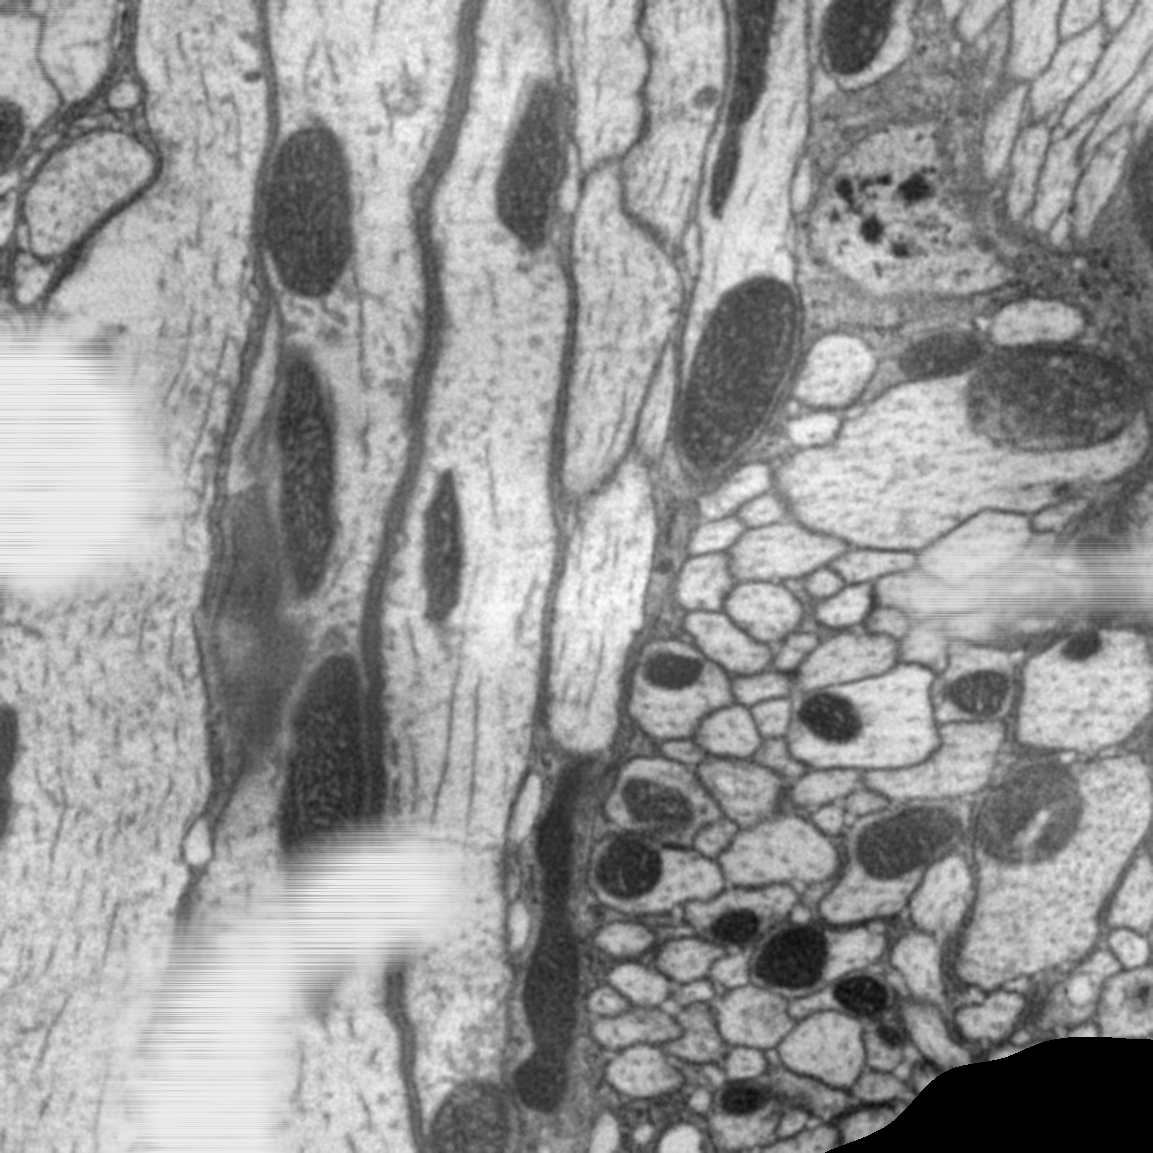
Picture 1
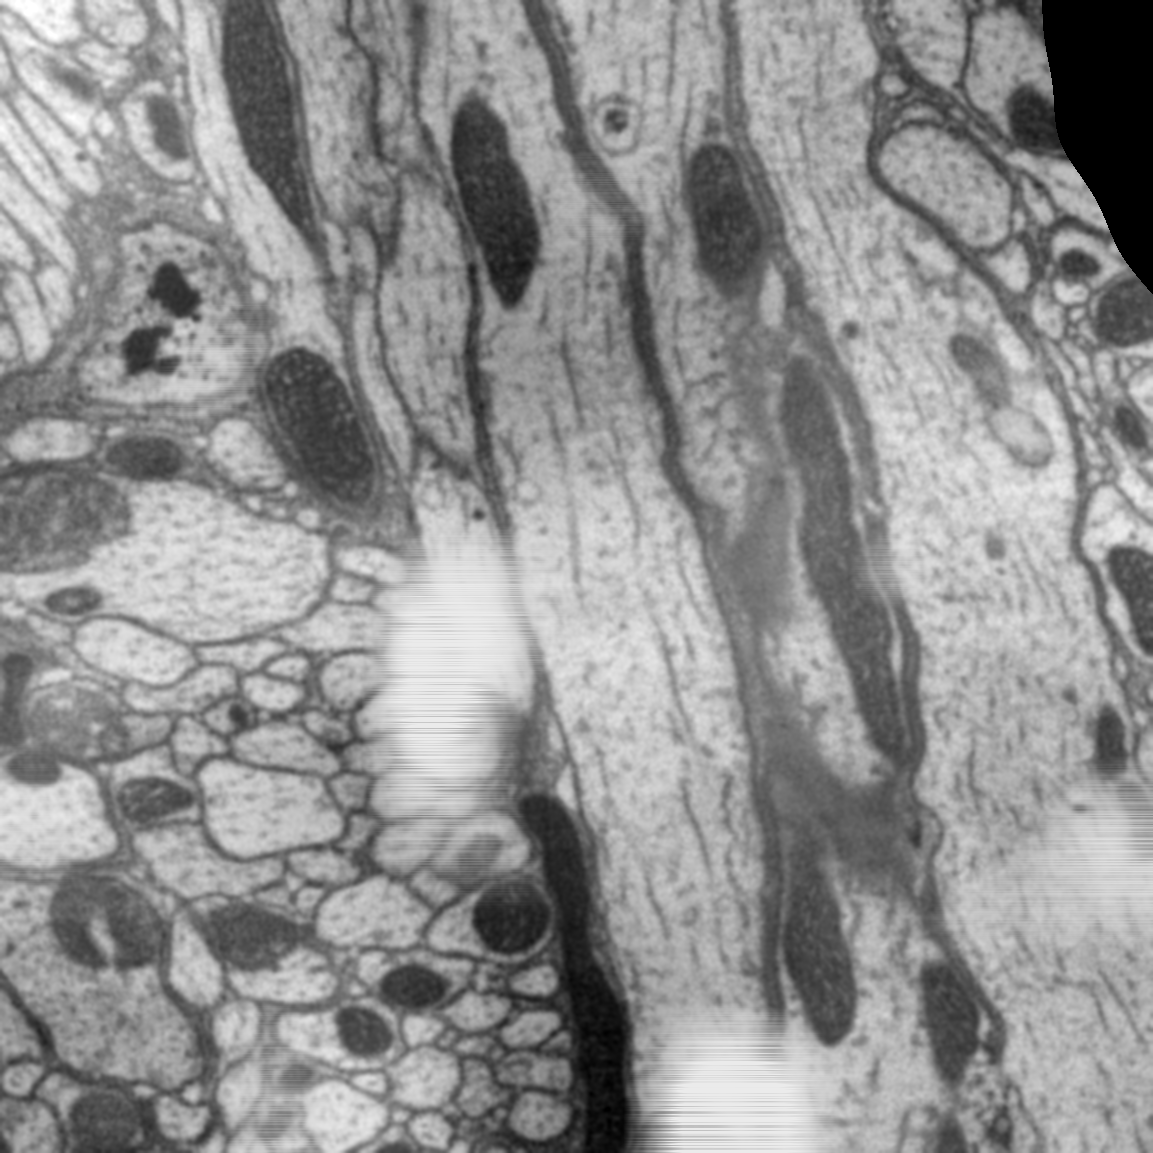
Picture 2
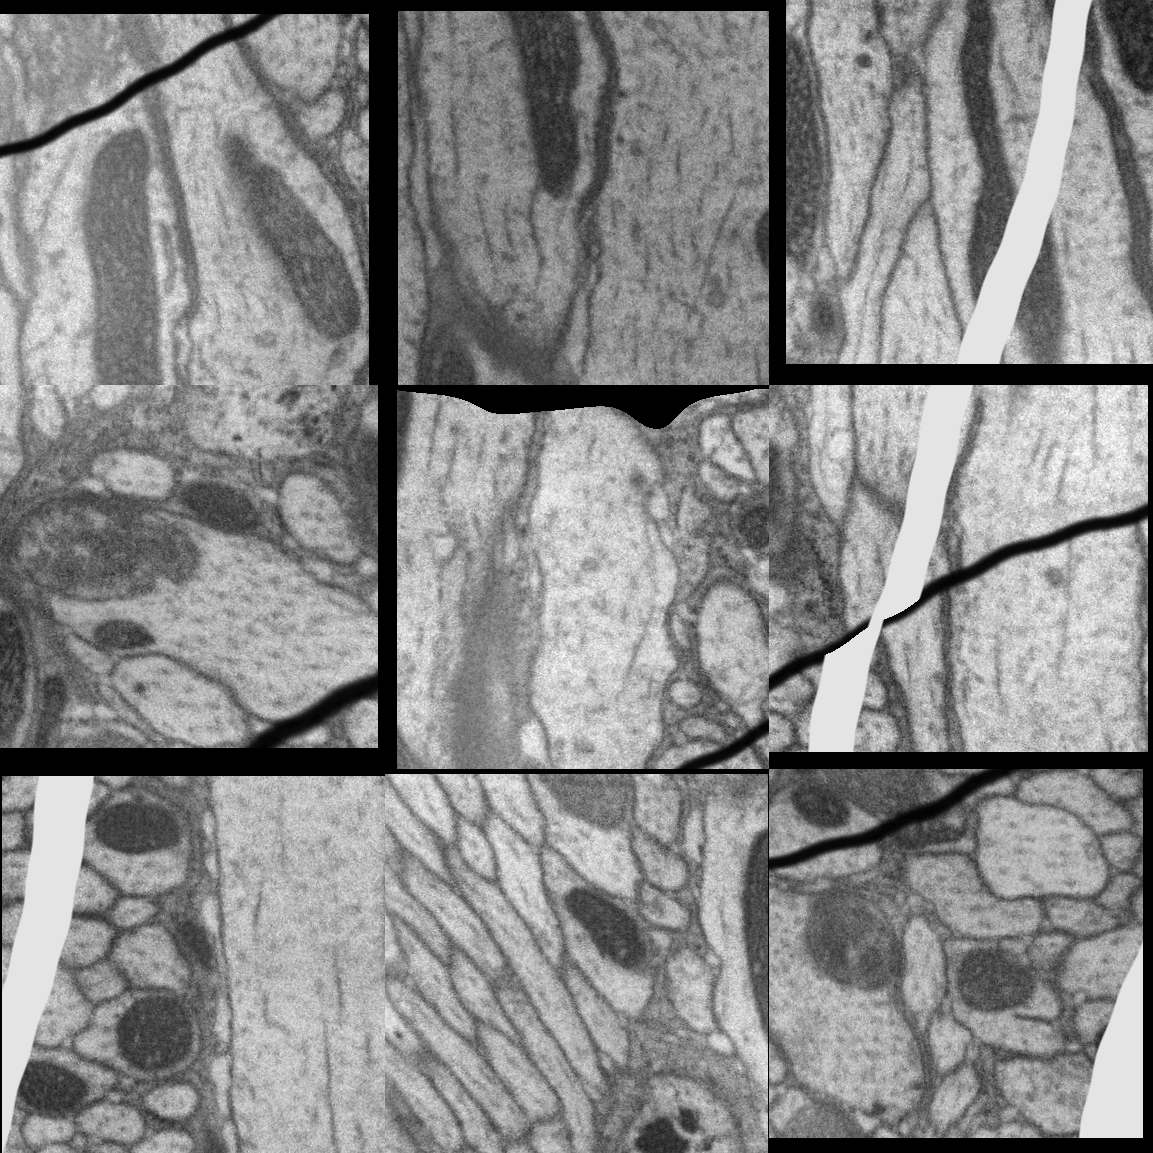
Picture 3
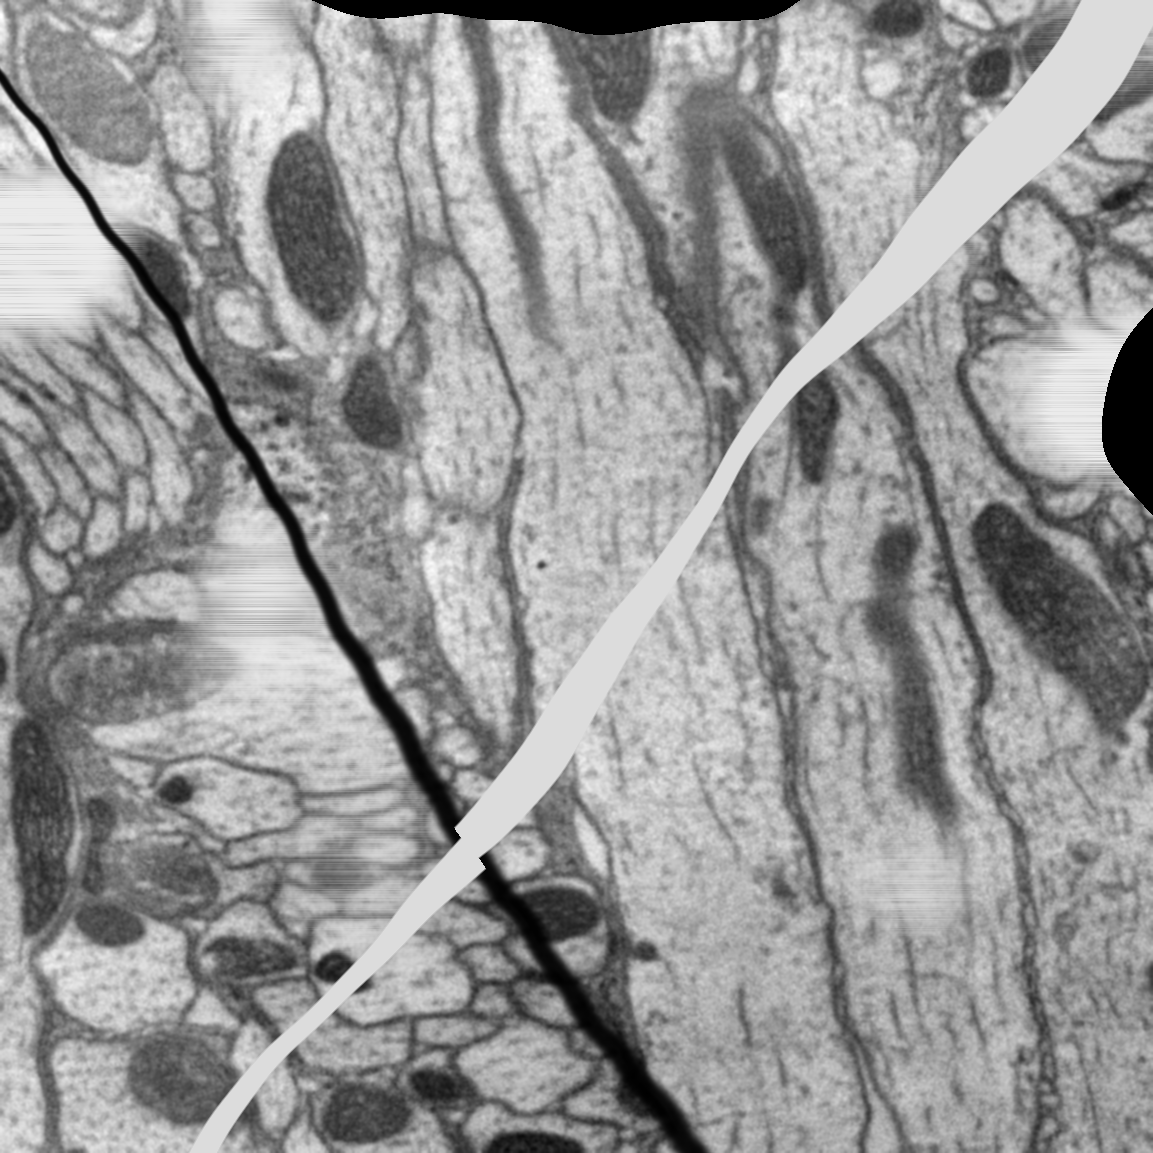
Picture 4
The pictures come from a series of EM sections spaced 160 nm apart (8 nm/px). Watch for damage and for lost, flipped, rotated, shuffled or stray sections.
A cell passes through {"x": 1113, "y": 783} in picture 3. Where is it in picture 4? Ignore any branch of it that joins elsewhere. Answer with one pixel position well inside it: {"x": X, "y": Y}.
{"x": 473, "y": 891}

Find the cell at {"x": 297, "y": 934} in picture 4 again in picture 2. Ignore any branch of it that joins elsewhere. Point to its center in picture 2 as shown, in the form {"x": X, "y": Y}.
{"x": 190, "y": 742}

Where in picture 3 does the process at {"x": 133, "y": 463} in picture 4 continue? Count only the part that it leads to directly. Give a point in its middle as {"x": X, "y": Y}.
{"x": 511, "y": 1066}

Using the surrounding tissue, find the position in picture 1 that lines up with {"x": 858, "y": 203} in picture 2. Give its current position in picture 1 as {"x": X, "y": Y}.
{"x": 176, "y": 207}

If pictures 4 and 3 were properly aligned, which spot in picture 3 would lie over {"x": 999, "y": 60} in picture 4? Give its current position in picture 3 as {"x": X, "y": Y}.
{"x": 768, "y": 512}

